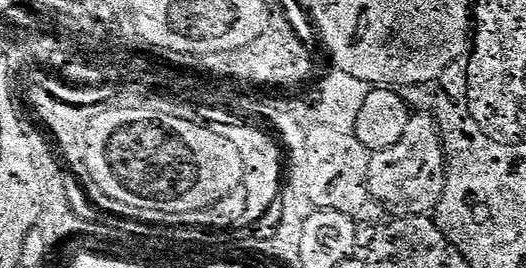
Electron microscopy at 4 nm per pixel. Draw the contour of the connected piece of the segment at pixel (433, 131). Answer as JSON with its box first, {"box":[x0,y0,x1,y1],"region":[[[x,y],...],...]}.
{"box":[367,111,447,217],"region":[[[416,111],[401,139],[389,150],[371,153],[367,190],[372,201],[380,200],[392,217],[425,216],[434,213],[447,185],[447,158],[443,155],[442,134],[430,111]]]}

